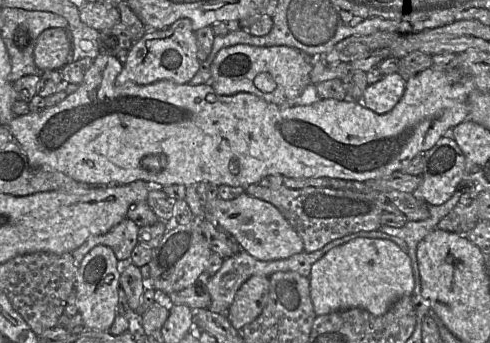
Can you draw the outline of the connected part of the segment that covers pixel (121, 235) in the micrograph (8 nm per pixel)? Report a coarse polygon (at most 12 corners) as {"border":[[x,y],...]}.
{"border":[[124,219],[91,236],[71,254],[77,264],[97,245],[129,261],[139,226]]}

